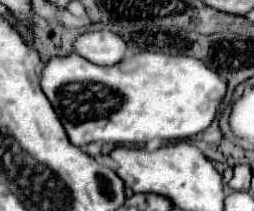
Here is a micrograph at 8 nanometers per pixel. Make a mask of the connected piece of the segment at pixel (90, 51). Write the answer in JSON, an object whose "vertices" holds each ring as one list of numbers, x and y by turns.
{"vertices":[[98,30,98,32,84,32,80,34,74,44,74,52,88,62,100,64,100,66,112,66,120,62,124,56,126,44,120,36,108,32,108,30]]}

